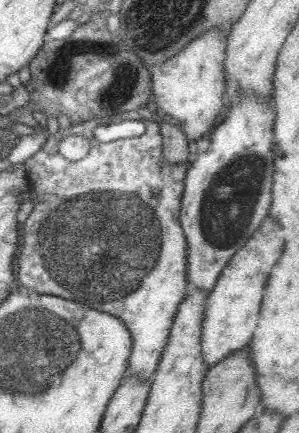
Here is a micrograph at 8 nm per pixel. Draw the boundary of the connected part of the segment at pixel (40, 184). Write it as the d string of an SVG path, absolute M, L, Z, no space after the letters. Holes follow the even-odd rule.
M130 110L113 117L97 117L91 121L71 124L51 134L43 149L26 161L32 175L31 187L36 196L33 198L34 209L22 224L23 239L20 242L17 270L20 285L47 295L63 295L120 317L134 335L128 374L151 379L159 369L170 342L179 308L192 289L188 279L189 242L182 226L182 199L193 158L180 164L166 162L161 124L155 117L143 119L147 131L141 137L103 143L94 136L95 128L99 125L136 117L136 111ZM67 133L80 134L89 141L91 148L87 156L76 161L61 156L59 143Z

